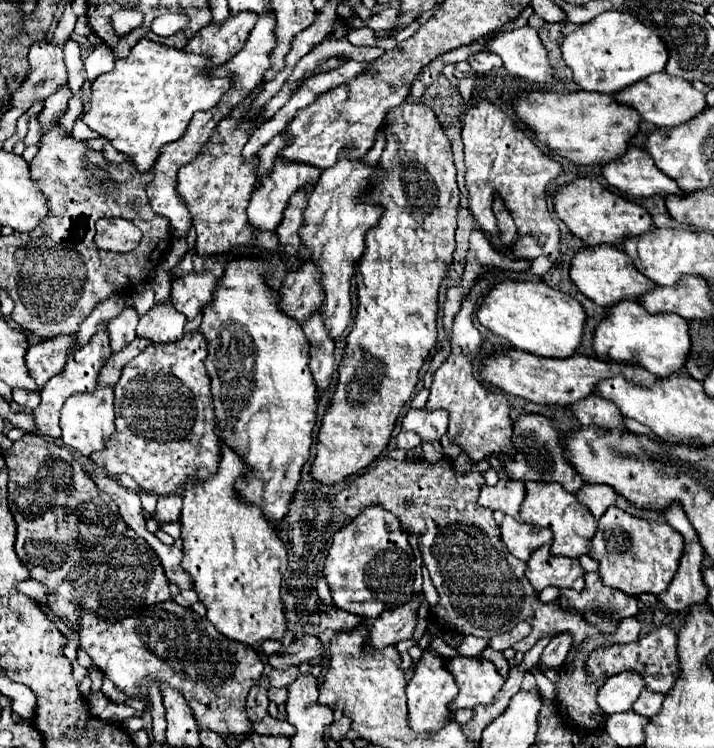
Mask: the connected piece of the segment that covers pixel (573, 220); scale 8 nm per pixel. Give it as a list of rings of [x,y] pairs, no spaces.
[[[578,178],[570,184],[562,184],[554,194],[554,210],[558,218],[570,228],[570,232],[578,236],[586,246],[620,246],[626,238],[654,230],[652,216],[646,212],[646,208],[606,190],[588,178]]]

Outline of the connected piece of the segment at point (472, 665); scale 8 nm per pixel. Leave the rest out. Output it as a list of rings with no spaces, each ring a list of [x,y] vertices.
[[[456,656],[450,658],[448,666],[460,688],[458,696],[451,703],[453,710],[474,708],[476,704],[492,704],[492,700],[504,686],[504,678],[498,674],[496,666],[490,660]]]

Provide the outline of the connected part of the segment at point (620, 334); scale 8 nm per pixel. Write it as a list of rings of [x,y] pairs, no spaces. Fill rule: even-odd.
[[[624,300],[608,310],[608,316],[598,324],[594,332],[594,350],[600,360],[614,360],[614,362],[624,362],[624,364],[636,364],[658,378],[668,378],[674,372],[684,370],[684,360],[688,358],[688,346],[690,346],[690,332],[688,332],[688,320],[676,314],[648,314],[638,302]]]

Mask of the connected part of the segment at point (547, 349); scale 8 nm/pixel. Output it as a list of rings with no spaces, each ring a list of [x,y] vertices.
[[[500,282],[484,296],[476,316],[484,328],[508,340],[514,348],[546,358],[574,356],[582,342],[588,318],[576,298],[554,290],[544,282]]]

